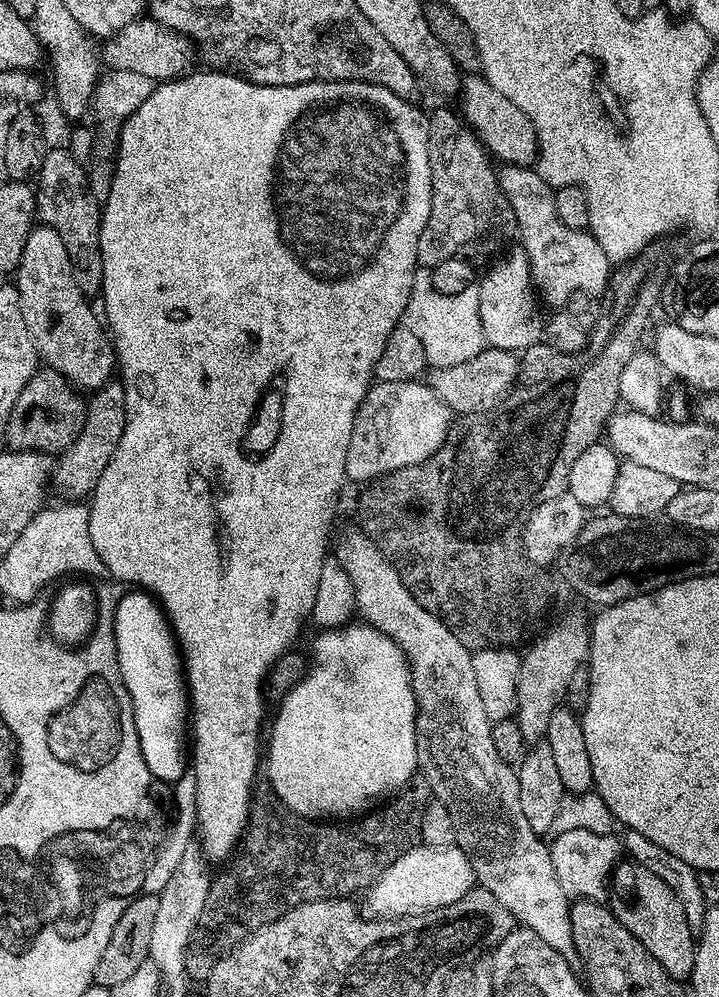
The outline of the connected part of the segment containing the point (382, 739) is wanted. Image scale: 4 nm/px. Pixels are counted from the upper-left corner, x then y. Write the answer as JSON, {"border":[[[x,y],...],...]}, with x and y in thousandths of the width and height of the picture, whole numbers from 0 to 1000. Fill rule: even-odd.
{"border":[[[510,624],[490,625],[453,630],[435,637],[434,650],[439,654],[439,667],[442,668],[439,674],[434,674],[434,678],[428,678],[428,682],[423,682],[423,686],[417,686],[417,690],[412,690],[412,694],[406,694],[406,702],[401,702],[401,706],[392,706],[378,724],[381,744],[377,747],[378,755],[376,755],[378,762],[373,767],[380,773],[381,788],[401,801],[402,808],[417,810],[417,814],[463,814],[466,818],[478,818],[478,814],[509,812],[524,805],[522,802],[527,798],[544,799],[580,777],[579,766],[581,770],[581,763],[587,758],[586,751],[581,749],[581,707],[579,699],[574,697],[570,667],[565,657],[551,643],[534,634],[529,634],[522,627]]]}

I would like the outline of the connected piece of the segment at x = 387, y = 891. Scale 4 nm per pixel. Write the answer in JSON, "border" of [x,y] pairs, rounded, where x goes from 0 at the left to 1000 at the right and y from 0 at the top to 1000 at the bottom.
{"border":[[[615,851],[579,853],[554,861],[554,865],[544,867],[523,883],[516,908],[526,910],[529,915],[549,916],[558,921],[608,915],[611,911],[637,905],[648,896],[658,894],[659,880],[655,862],[634,854]]]}

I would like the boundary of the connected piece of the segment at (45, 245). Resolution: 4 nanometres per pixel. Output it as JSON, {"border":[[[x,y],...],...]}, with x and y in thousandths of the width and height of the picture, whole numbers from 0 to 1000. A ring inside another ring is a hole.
{"border":[[[46,228],[36,239],[36,251],[31,251],[28,268],[19,274],[19,284],[45,342],[71,368],[113,390],[132,391],[157,380],[164,365],[161,350],[146,326],[131,319],[124,298],[103,283],[97,255],[92,255],[81,231]]]}

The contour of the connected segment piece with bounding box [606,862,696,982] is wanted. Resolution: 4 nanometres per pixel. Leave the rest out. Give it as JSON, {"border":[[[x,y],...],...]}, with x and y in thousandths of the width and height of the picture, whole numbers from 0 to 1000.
{"border":[[[883,865],[868,866],[858,866],[851,872],[846,884],[846,912],[854,921],[860,921],[860,925],[865,925],[865,929],[871,929],[871,933],[876,933],[876,937],[882,937],[882,941],[887,941],[887,945],[893,945],[893,949],[898,949],[898,953],[904,953],[904,957],[910,957],[915,969],[921,969],[932,981],[955,984],[965,969],[968,943],[949,905],[943,905],[937,893],[932,893],[915,877],[904,877],[898,869]]]}

